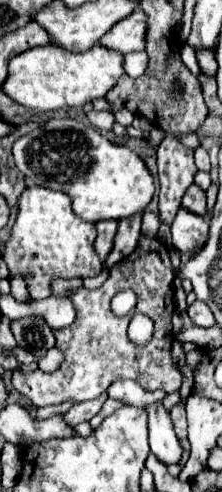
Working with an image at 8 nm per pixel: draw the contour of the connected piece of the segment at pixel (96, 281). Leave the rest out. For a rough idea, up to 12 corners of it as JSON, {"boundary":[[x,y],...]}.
{"boundary":[[104,269],[99,275],[83,279],[83,286],[97,289],[109,277],[110,269]]}

